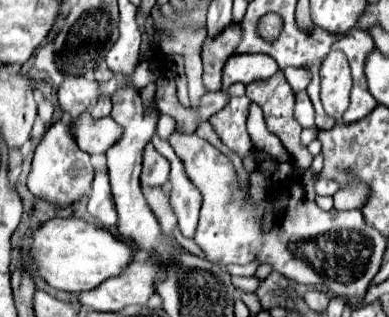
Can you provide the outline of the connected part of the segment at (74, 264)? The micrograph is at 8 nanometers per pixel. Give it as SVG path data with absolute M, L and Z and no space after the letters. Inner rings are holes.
M55 217L43 223L31 237L31 259L37 265L39 275L55 289L61 291L89 291L105 279L119 275L129 263L133 251L125 241L115 239L107 229L87 223L77 217Z

